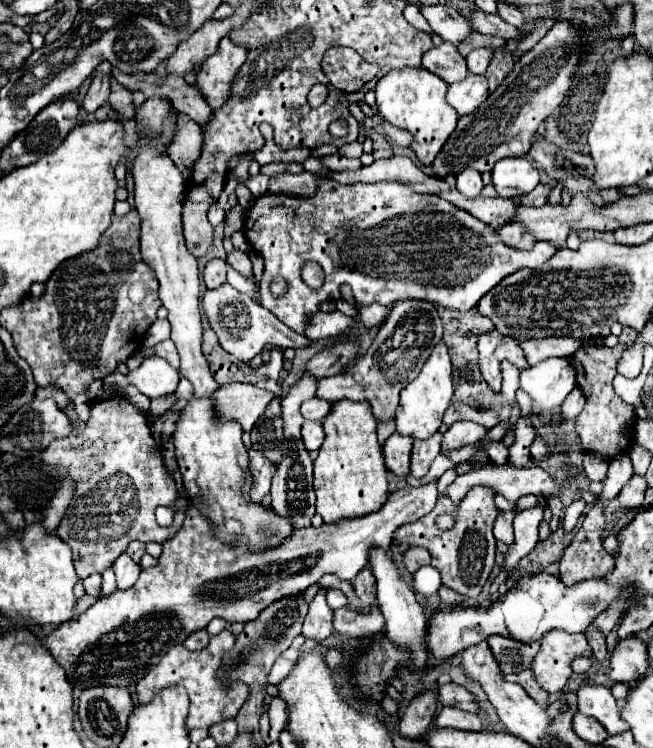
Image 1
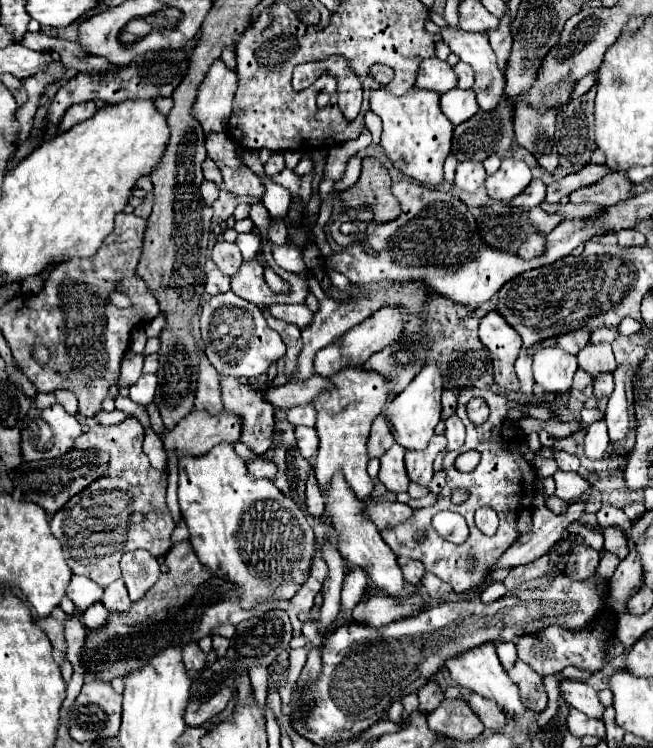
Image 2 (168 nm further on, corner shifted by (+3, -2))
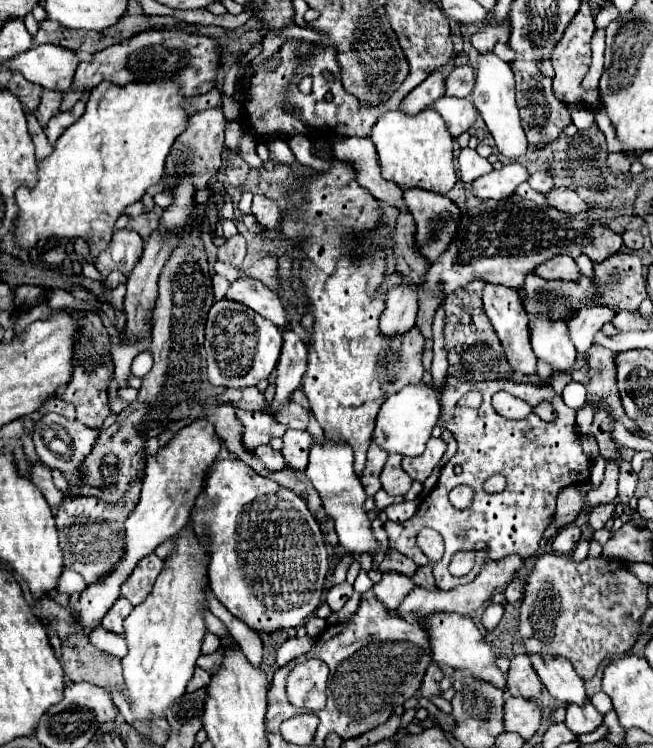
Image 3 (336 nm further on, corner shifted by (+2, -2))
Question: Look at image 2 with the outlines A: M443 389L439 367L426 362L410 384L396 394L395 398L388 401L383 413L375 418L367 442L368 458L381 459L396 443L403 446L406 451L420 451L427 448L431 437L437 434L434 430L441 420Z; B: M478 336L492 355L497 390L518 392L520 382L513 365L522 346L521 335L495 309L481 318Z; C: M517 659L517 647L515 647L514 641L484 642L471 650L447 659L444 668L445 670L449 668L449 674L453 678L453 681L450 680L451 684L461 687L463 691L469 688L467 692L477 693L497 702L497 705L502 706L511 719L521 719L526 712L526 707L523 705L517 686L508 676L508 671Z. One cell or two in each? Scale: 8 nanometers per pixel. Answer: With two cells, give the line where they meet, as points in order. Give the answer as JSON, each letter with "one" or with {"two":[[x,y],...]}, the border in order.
{"A":{"two":[[381,413],[388,422],[395,443]]},"B":"one","C":{"two":[[496,643],[495,651],[498,659],[507,671]]}}

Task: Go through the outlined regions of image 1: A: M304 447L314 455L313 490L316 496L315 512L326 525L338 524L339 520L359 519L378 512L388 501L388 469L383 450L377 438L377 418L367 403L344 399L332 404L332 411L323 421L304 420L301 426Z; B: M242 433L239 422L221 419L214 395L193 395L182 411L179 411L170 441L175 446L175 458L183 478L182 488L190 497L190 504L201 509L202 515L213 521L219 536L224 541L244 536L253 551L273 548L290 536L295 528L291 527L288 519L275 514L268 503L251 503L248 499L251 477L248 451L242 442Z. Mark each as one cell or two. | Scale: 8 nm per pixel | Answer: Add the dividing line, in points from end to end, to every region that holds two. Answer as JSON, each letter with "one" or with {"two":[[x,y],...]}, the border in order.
{"A":{"two":[[321,423],[324,433],[323,441],[313,454]]},"B":"one"}

